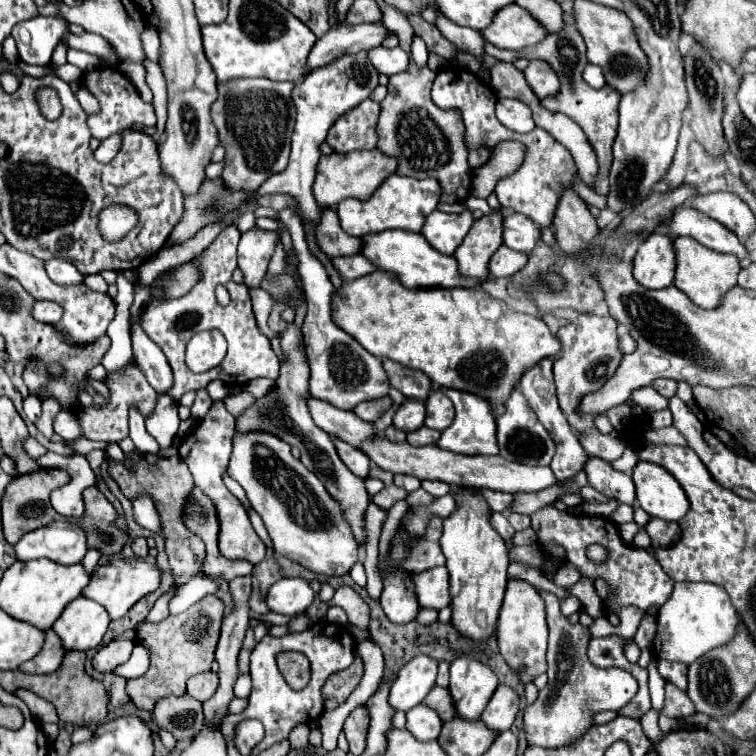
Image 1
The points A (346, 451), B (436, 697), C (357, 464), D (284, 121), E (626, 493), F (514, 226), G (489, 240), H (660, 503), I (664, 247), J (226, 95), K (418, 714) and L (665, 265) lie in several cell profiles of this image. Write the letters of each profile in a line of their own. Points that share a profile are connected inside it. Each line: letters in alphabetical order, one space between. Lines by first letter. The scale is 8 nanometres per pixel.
A C
B
D J
E
F
G
H
I L
K

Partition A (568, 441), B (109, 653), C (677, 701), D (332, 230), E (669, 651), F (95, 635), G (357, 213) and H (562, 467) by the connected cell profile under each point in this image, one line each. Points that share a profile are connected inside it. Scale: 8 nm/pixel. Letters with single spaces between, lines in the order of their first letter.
A H
B
C
D
E
F
G

